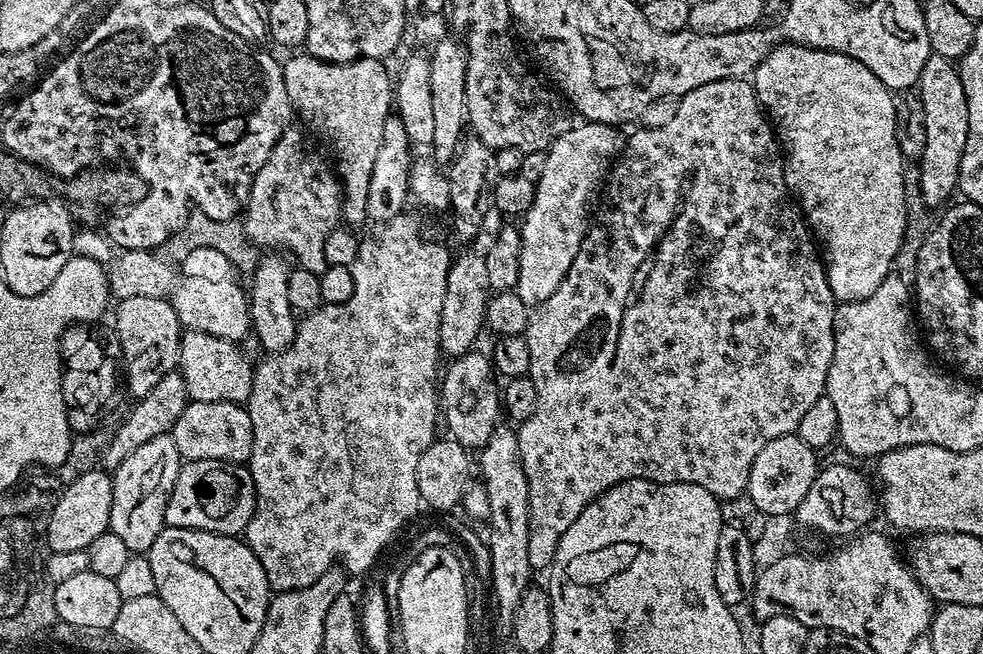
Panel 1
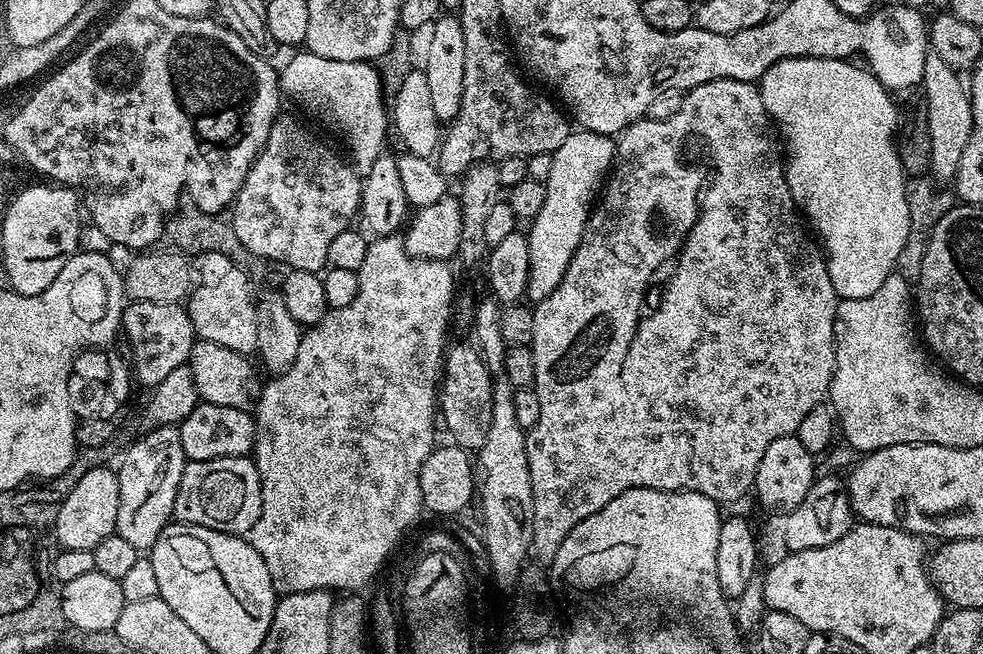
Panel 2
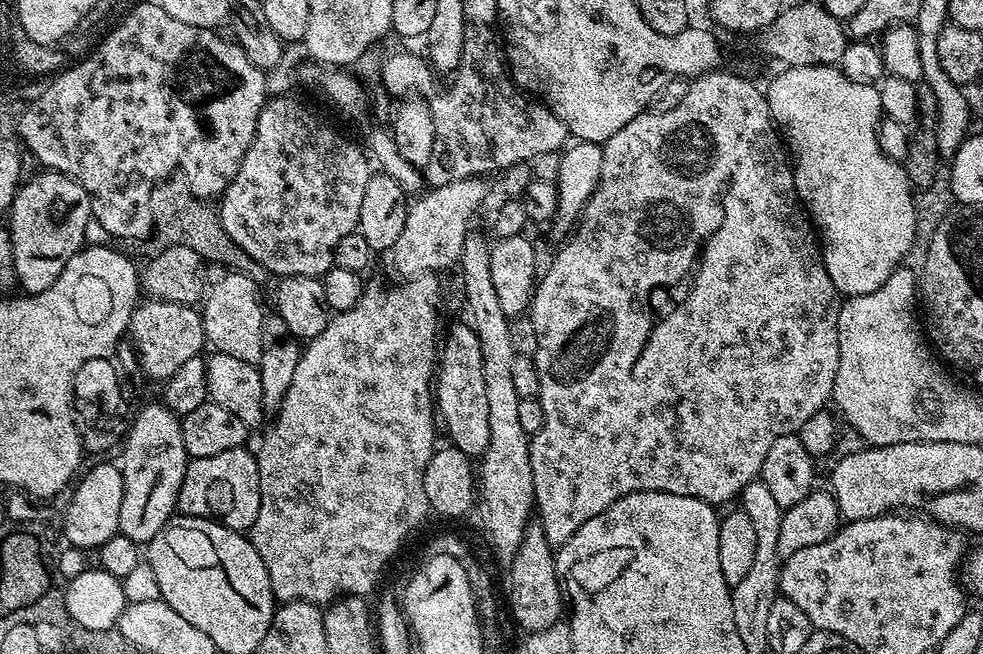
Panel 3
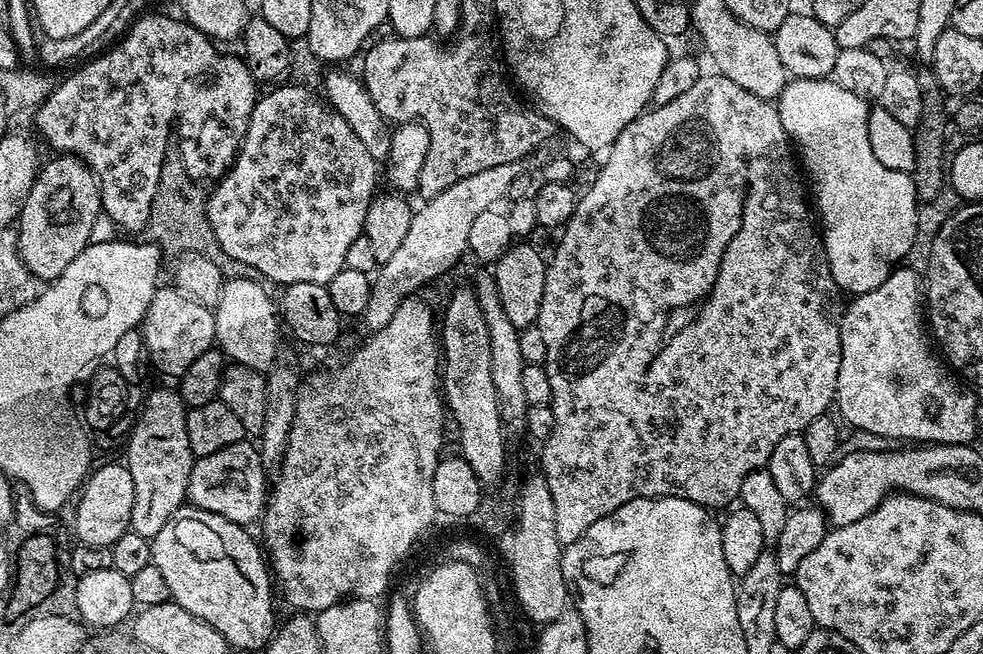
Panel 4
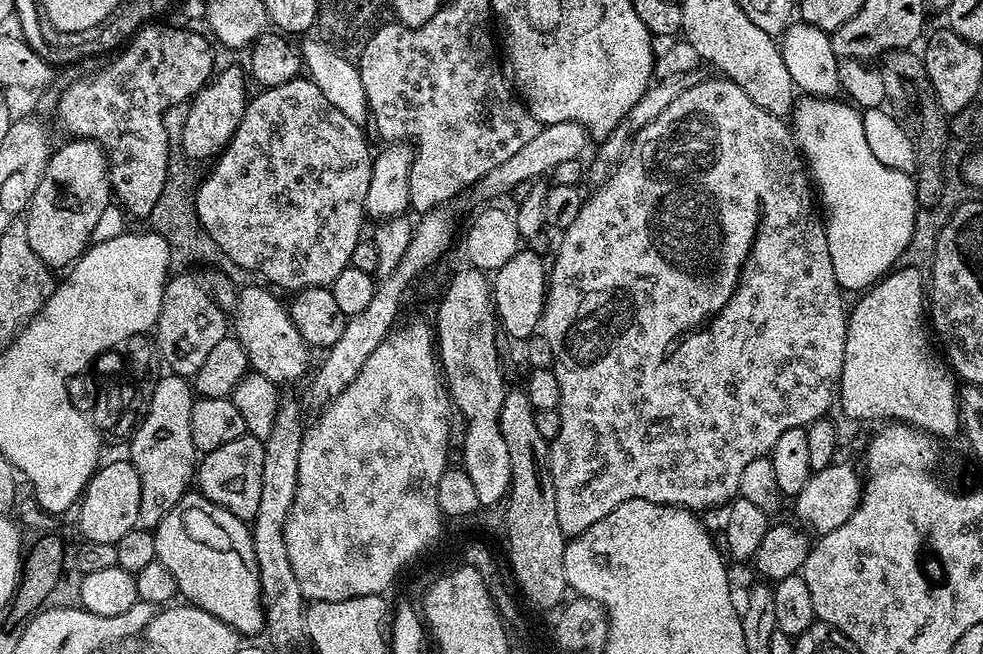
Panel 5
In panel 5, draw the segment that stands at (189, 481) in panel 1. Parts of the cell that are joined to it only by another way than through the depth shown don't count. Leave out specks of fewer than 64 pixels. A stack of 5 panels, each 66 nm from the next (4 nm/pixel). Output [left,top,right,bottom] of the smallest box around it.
[194,435,264,522]

